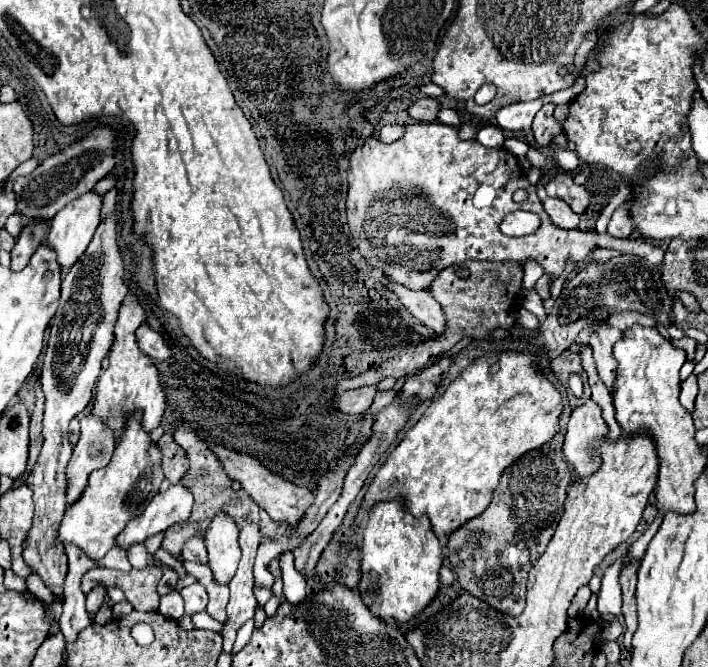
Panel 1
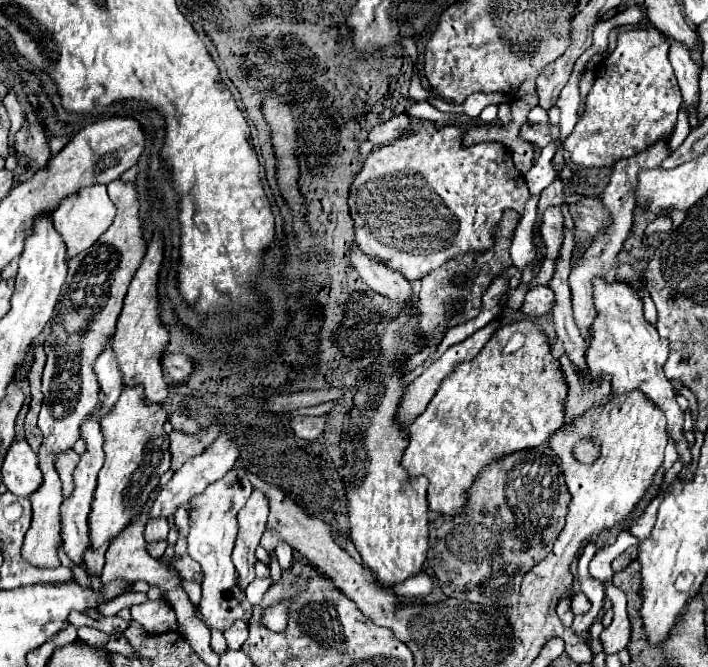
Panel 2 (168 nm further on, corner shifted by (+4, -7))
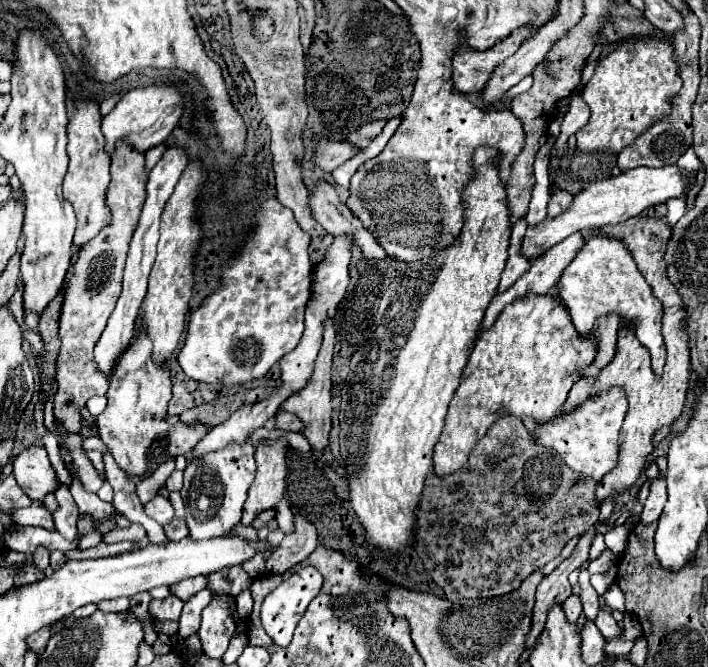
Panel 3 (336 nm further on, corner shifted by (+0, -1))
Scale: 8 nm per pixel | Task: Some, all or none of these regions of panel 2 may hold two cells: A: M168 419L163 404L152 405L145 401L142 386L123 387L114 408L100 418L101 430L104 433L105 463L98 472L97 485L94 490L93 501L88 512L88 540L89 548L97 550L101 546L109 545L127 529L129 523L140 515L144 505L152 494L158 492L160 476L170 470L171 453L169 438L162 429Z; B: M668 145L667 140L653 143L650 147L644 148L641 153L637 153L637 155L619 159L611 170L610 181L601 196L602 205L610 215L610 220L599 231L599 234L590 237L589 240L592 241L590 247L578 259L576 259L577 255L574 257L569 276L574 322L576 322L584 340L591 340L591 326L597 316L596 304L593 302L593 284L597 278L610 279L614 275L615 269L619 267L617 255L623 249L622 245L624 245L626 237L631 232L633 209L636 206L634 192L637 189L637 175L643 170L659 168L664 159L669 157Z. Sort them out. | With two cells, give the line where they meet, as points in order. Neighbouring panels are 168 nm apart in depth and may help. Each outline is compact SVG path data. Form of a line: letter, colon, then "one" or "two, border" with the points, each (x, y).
A: one
B: one

